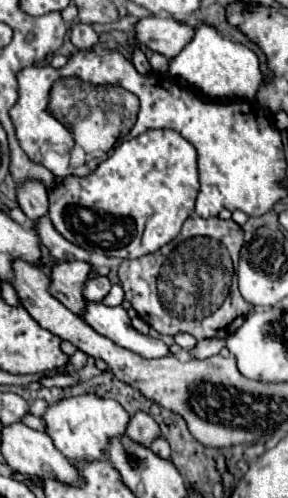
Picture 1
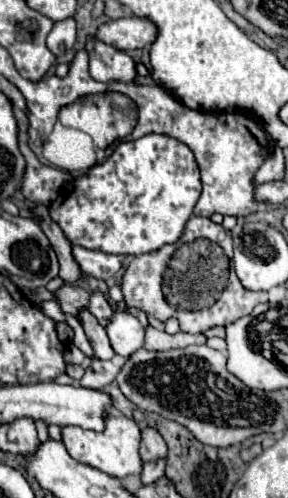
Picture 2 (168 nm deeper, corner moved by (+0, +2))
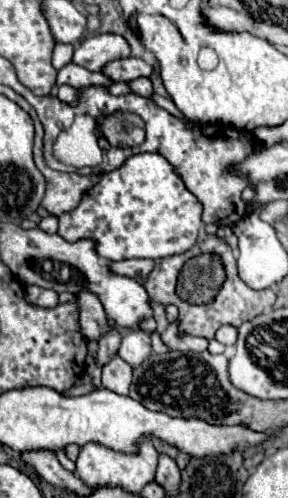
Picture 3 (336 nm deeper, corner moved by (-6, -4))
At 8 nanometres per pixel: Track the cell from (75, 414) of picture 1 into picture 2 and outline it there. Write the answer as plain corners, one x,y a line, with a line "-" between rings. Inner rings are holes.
112,414
106,416
106,430
104,432
94,432
94,430
84,430
78,426
64,426
62,428
62,442
68,448
68,454
92,468
98,468
106,472
108,476
114,478
126,478
132,474
142,472
142,460
138,454
138,444
140,444
140,428
134,420
122,416
122,414

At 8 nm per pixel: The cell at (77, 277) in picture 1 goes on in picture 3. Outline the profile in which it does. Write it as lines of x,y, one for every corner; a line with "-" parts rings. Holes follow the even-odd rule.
114,356
104,368
102,368
102,386
116,392
116,394
128,394
132,382
132,366
124,362
120,356

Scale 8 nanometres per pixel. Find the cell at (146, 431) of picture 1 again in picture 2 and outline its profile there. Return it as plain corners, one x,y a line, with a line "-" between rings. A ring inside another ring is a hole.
142,428
142,440
140,440
140,458
142,462
150,462
150,460
158,460
166,456
166,442
160,436
160,432
156,428

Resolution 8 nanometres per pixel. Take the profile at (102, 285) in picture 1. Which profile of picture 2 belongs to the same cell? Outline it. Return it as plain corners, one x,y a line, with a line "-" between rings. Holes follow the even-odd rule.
94,290
90,294
88,308
90,308
90,312
94,312
94,316
98,316
98,322
102,326
106,326
106,320
110,320
110,316
112,316
112,306
110,306
110,302
106,300
106,296
100,290

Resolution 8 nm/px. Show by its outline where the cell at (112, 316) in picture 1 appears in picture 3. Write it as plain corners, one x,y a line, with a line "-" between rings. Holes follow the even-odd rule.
136,328
136,330
128,330
128,334
122,338
122,346
118,350
118,356
122,360
126,360
132,368
140,366
144,360
148,360
152,354
152,346
150,346
150,334
146,334
144,330

